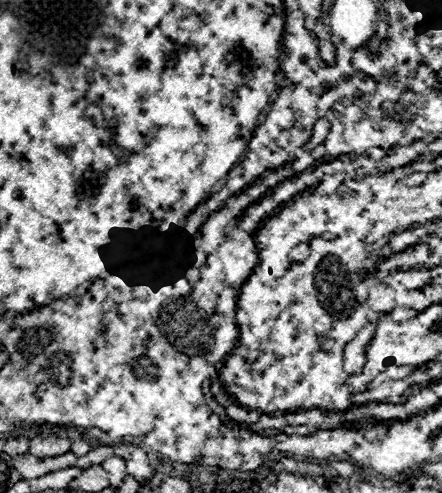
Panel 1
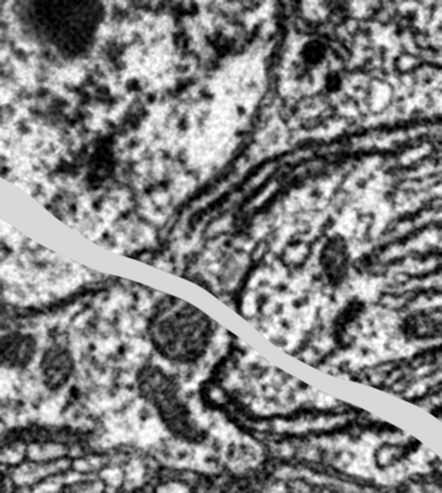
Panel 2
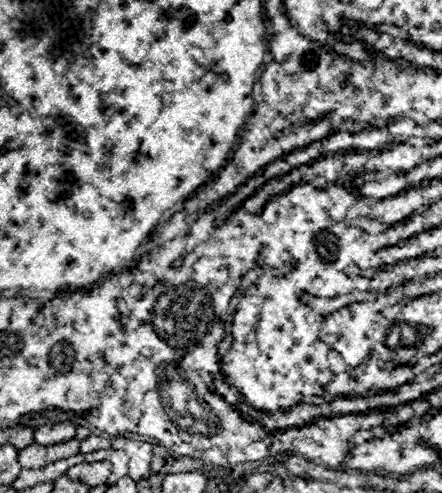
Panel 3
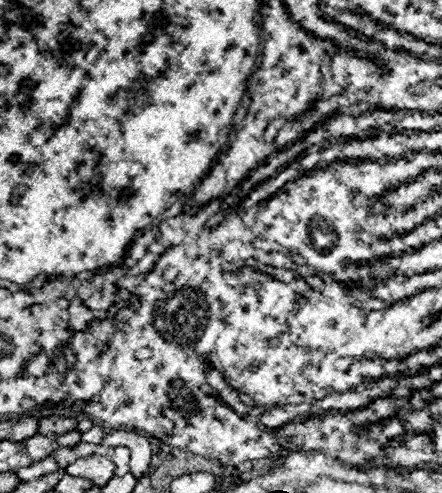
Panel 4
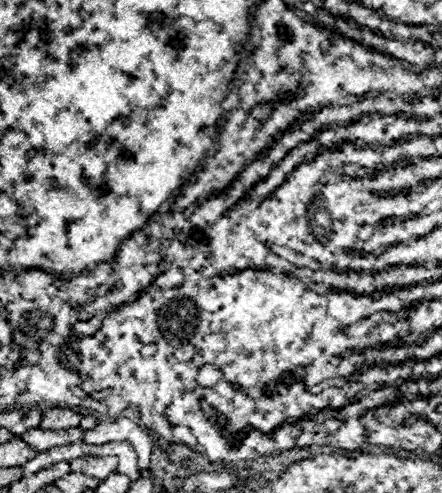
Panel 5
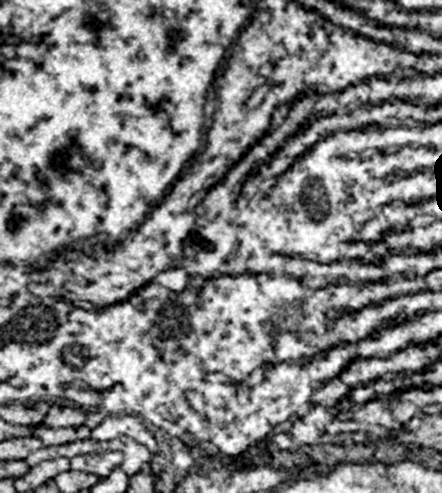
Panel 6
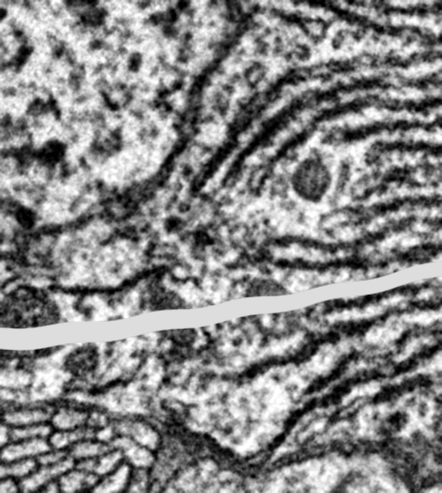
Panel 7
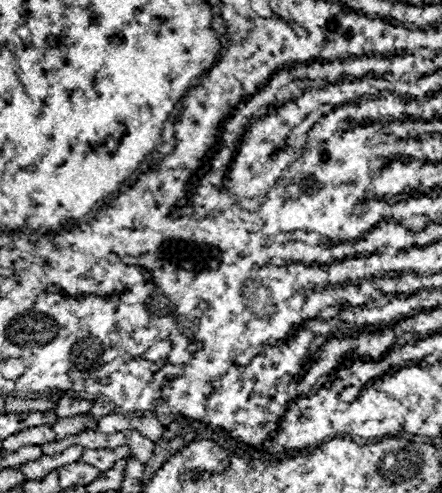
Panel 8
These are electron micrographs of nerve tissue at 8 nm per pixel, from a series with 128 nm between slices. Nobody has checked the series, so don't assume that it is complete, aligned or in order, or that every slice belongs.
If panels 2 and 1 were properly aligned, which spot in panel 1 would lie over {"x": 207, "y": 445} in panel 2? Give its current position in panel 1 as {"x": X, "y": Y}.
{"x": 211, "y": 436}

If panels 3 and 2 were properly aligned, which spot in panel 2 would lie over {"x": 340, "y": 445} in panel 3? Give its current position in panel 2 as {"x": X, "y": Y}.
{"x": 336, "y": 454}

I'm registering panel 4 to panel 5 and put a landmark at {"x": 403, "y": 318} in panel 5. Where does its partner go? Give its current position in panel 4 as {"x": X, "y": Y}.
{"x": 403, "y": 318}

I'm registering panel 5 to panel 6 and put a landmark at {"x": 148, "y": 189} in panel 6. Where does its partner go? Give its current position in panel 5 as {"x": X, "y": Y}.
{"x": 148, "y": 189}

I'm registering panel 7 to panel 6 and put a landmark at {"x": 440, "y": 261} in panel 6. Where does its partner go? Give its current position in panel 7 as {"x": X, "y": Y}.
{"x": 439, "y": 254}

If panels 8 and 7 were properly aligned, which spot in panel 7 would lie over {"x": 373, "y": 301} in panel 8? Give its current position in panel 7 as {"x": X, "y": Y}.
{"x": 374, "y": 307}

